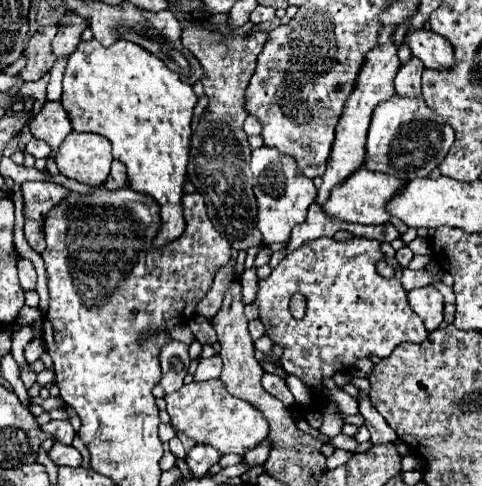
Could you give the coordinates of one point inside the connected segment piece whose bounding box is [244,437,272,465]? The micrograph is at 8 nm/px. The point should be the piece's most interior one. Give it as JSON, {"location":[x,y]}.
{"location":[259,454]}

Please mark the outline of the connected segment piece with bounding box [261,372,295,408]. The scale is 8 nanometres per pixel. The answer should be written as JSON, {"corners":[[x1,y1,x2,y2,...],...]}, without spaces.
{"corners":[[264,372,261,383,263,388,271,395,282,401,285,407,290,408,295,404,294,396,290,392,284,379,269,372]]}

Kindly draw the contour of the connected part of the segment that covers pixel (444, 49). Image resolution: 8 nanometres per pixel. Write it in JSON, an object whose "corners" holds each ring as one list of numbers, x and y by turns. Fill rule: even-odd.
{"corners":[[420,29,420,31,410,33,408,45,412,49,412,55,422,59,424,67,428,67,428,69,444,71,444,69,452,69,456,63,450,41,434,31]]}

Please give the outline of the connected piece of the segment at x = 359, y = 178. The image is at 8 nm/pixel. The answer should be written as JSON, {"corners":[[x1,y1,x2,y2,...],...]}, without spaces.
{"corners":[[358,169,356,173,352,173,352,177,348,177,348,181,344,181,332,191,328,203,324,205,324,211,348,223,382,225,390,221,390,211,386,209,386,205,392,201,392,197,402,193,400,189,404,189,404,185,406,185,404,179,398,179,386,173,368,171,368,169]]}

